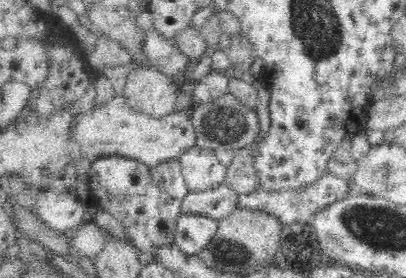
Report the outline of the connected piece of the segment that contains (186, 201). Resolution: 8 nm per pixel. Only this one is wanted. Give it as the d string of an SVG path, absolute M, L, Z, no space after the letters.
M226 184L200 192L189 192L183 198L181 208L186 212L199 212L204 216L216 219L230 216L238 202L238 196Z

